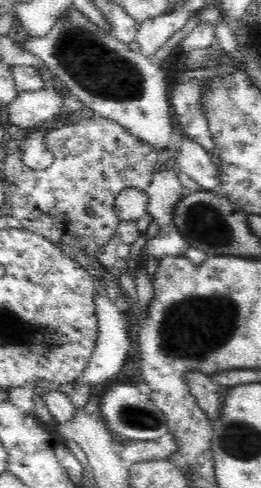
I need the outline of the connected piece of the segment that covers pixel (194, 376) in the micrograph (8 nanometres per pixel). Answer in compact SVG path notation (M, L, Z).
M196 369L185 374L190 392L196 397L197 403L209 416L210 420L216 420L222 415L223 397L218 393L218 386L212 376L206 375Z

